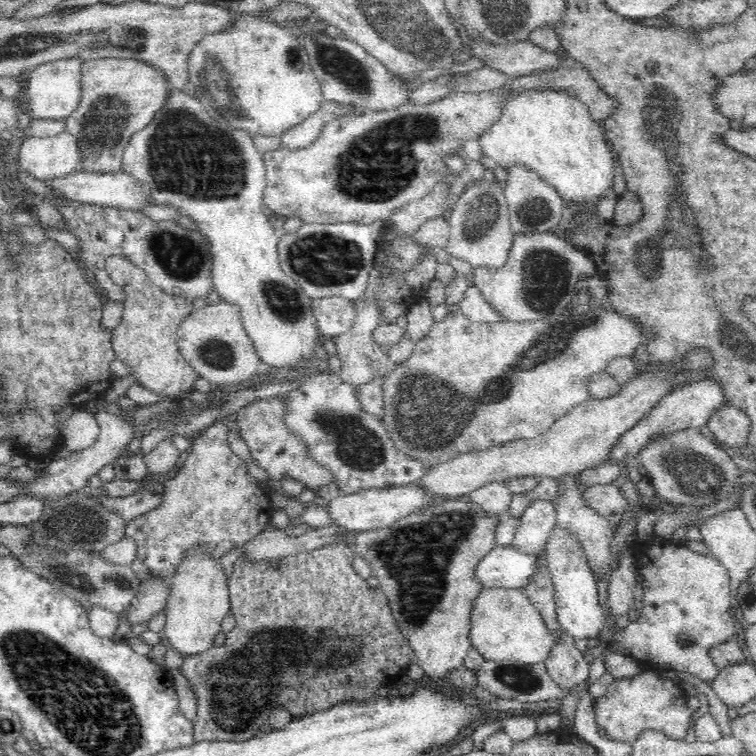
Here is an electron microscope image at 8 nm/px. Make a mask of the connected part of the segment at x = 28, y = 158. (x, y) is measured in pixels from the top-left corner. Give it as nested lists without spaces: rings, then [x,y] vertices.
[[[68,132],[58,136],[28,137],[21,145],[18,164],[26,170],[29,175],[42,180],[56,180],[78,172],[82,168],[83,153],[79,150],[78,139]]]

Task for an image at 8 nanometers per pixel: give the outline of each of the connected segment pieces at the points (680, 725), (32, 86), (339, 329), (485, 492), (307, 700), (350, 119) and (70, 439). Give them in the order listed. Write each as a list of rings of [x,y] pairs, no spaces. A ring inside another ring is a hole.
[[[651,667],[637,675],[614,679],[603,696],[594,699],[595,721],[604,728],[610,740],[634,744],[646,730],[656,730],[674,740],[683,741],[689,733],[692,709],[686,705],[687,687],[672,679],[660,677]]]
[[[62,58],[52,60],[46,64],[39,64],[28,73],[26,97],[30,115],[36,119],[66,120],[72,114],[82,98],[82,77],[80,77],[83,60],[79,58]]]
[[[330,296],[330,298],[314,299],[312,313],[320,334],[333,339],[354,326],[358,309],[350,299]]]
[[[492,482],[483,488],[473,491],[467,498],[476,503],[488,516],[508,515],[513,494],[506,485]]]
[[[338,541],[312,551],[288,554],[288,556],[279,557],[277,560],[270,558],[255,562],[251,558],[243,558],[243,555],[236,560],[234,570],[228,579],[231,611],[235,615],[236,627],[227,634],[226,642],[222,646],[214,646],[200,652],[200,654],[185,657],[180,668],[197,697],[197,717],[193,722],[195,742],[202,742],[202,740],[230,740],[234,742],[250,740],[260,734],[260,728],[268,722],[268,718],[272,714],[272,706],[273,708],[283,706],[293,718],[302,718],[302,716],[314,714],[314,712],[330,710],[334,704],[351,702],[352,700],[356,702],[372,700],[374,696],[377,696],[376,690],[380,686],[387,686],[386,684],[394,678],[399,680],[405,677],[410,664],[417,662],[416,655],[410,647],[408,639],[399,631],[396,619],[392,616],[392,609],[388,605],[388,599],[382,593],[380,586],[372,588],[368,584],[368,580],[360,577],[360,574],[352,567],[354,556],[352,547],[348,547],[344,541]]]
[[[560,53],[560,66],[550,72],[534,72],[528,76],[513,77],[508,85],[494,90],[456,91],[446,98],[428,104],[408,102],[400,108],[384,112],[346,113],[328,121],[321,128],[316,140],[304,149],[290,151],[279,148],[263,154],[266,167],[263,204],[280,216],[298,216],[303,224],[358,222],[369,225],[377,220],[387,221],[398,208],[420,202],[426,194],[432,192],[438,182],[448,178],[450,169],[444,159],[458,159],[459,155],[463,155],[464,142],[469,138],[478,141],[478,136],[486,132],[486,128],[490,128],[498,120],[498,116],[502,116],[504,90],[508,92],[518,88],[557,88],[560,92],[567,92],[581,100],[589,108],[591,117],[599,122],[610,116],[617,107],[617,100],[601,90],[595,79],[578,61]]]
[[[77,407],[63,427],[62,446],[72,453],[90,448],[99,436],[99,426],[96,416]]]

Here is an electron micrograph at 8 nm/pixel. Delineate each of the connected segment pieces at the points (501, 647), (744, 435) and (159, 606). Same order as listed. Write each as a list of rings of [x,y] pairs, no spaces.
[[[483,588],[471,612],[469,638],[484,660],[522,664],[544,663],[556,646],[552,632],[522,588]]]
[[[724,404],[707,423],[716,442],[725,448],[744,448],[751,432],[751,419],[742,410]]]
[[[150,577],[146,579],[138,588],[136,598],[132,600],[127,609],[127,618],[130,624],[144,624],[148,622],[154,614],[165,610],[167,598],[170,596],[171,579],[166,583],[164,579]]]

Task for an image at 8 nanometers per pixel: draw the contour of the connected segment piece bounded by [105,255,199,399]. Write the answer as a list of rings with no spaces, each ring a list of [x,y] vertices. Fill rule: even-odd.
[[[111,256],[105,262],[105,269],[110,278],[125,292],[121,321],[111,332],[111,342],[116,359],[124,361],[130,367],[130,376],[136,379],[136,385],[140,385],[162,398],[180,399],[187,390],[195,388],[196,378],[199,377],[198,372],[194,372],[194,368],[191,368],[190,364],[182,357],[177,341],[178,328],[186,316],[190,316],[194,312],[194,305],[182,296],[166,294],[150,281],[150,277],[144,269],[132,264],[126,257]]]

